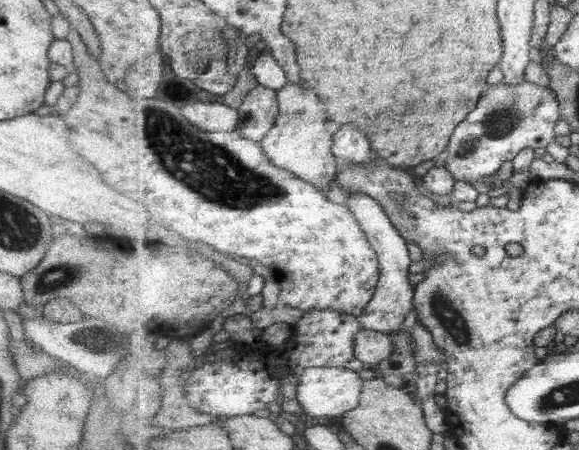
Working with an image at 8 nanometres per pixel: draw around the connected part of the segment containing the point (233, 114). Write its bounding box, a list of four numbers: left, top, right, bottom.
[181,101,239,132]

